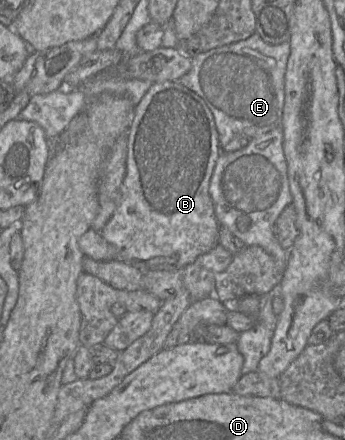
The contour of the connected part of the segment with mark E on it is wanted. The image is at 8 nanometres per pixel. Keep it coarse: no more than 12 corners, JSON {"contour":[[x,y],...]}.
{"contour":[[255,32],[201,52],[178,82],[221,150],[281,127],[289,42]]}

